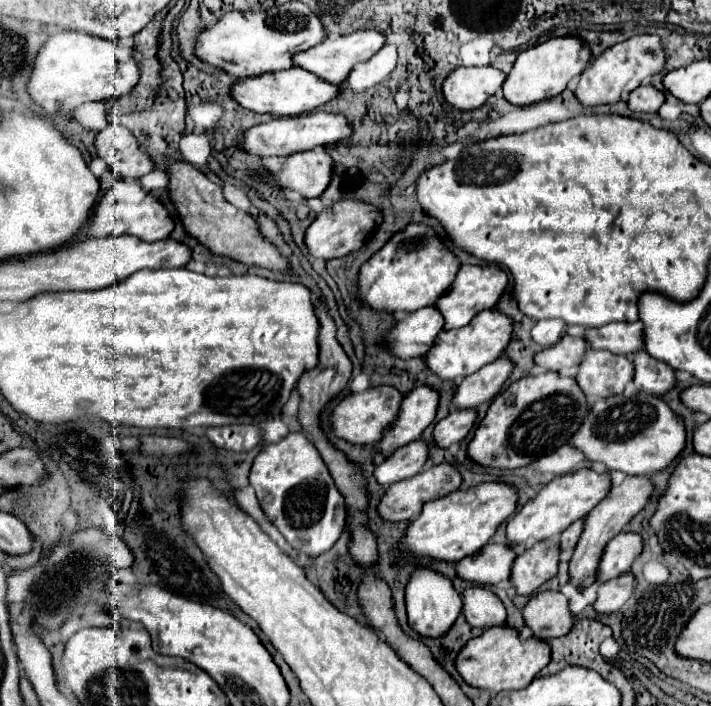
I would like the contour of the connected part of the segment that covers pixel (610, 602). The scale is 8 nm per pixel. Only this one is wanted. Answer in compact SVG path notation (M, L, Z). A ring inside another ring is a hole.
M632 572L618 576L616 580L610 580L608 584L602 584L598 588L594 610L598 614L618 612L628 602L628 598L634 594L634 586L636 586L636 578L632 576Z

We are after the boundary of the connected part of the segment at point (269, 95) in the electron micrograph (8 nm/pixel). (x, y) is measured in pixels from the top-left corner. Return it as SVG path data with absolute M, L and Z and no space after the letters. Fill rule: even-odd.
M290 68L290 70L280 70L272 74L260 74L260 76L250 76L234 82L230 86L230 96L236 100L242 108L248 108L258 114L270 114L274 118L284 118L284 116L300 116L316 110L318 106L330 102L338 94L338 88L328 84L326 80L320 80L318 76L312 76L312 72L300 70L300 68Z

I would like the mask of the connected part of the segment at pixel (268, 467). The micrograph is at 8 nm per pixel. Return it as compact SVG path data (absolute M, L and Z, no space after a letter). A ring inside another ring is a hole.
M292 432L284 440L276 444L264 444L258 456L254 458L252 470L250 470L250 486L256 490L256 498L260 502L260 508L264 510L266 518L280 530L280 534L286 538L286 542L308 556L320 556L322 552L330 550L336 540L340 538L344 524L346 524L346 504L344 496L338 492L320 452L316 446L306 438L302 432Z

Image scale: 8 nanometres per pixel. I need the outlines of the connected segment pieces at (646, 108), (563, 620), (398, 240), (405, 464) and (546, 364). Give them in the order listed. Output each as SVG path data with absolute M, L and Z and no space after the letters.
M644 84L644 86L638 86L636 90L630 92L630 98L628 98L628 110L630 112L658 112L658 108L662 106L664 102L664 92L656 90L654 86L650 84Z
M538 592L522 610L526 626L536 638L564 636L572 628L574 618L568 608L568 598L560 592Z
M408 224L402 232L394 234L390 242L380 248L370 260L366 260L358 274L358 298L362 304L370 306L372 310L384 310L384 312L416 312L424 306L432 306L436 298L446 292L452 286L452 280L456 278L460 264L456 256L446 248L444 240L436 236L436 232L424 224Z
M416 440L404 448L398 448L392 456L388 456L376 470L374 478L380 486L390 486L404 478L416 476L422 472L424 462L428 460L428 448L422 440Z
M564 336L556 346L538 352L534 356L534 364L550 372L557 372L561 376L575 376L578 372L578 364L586 350L588 344L584 338Z

